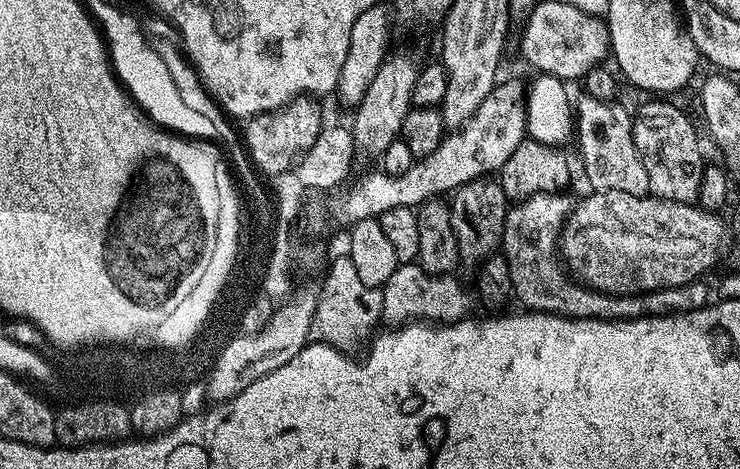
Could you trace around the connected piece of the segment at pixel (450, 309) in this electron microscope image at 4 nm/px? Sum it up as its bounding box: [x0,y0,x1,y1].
[383,263,473,326]

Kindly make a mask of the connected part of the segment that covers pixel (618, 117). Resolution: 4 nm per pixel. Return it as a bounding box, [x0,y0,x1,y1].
[575,94,650,196]

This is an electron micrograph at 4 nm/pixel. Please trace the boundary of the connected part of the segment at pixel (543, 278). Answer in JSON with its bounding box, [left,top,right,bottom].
[502,192,710,320]

